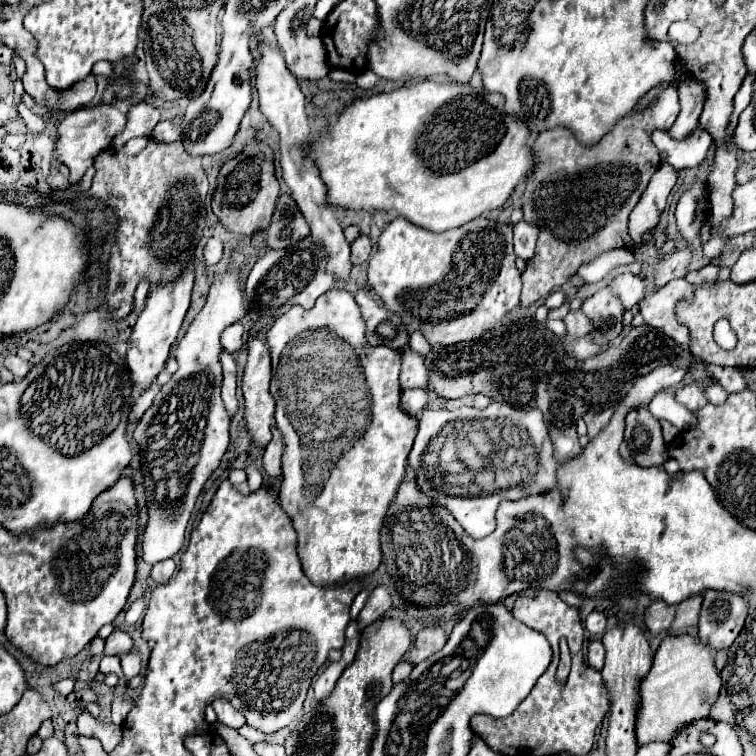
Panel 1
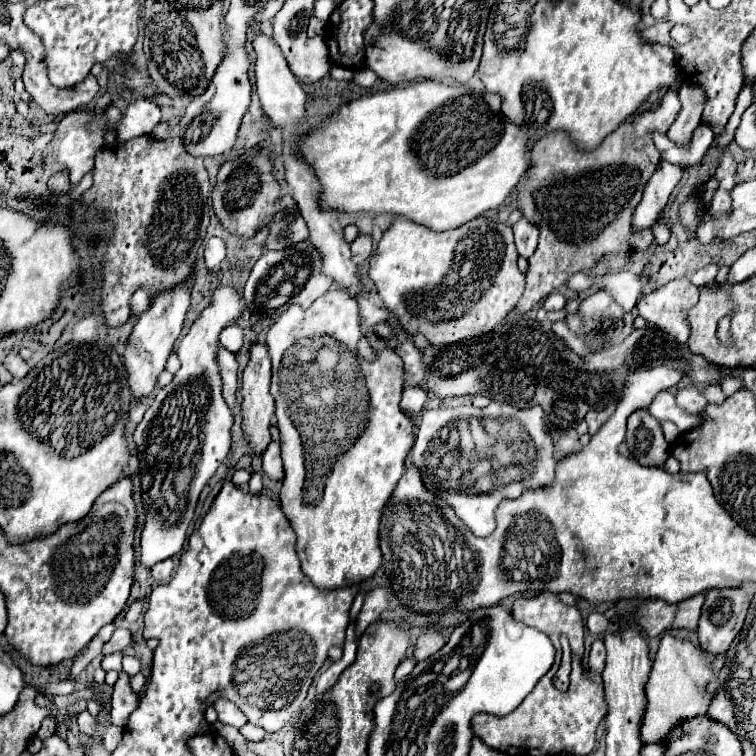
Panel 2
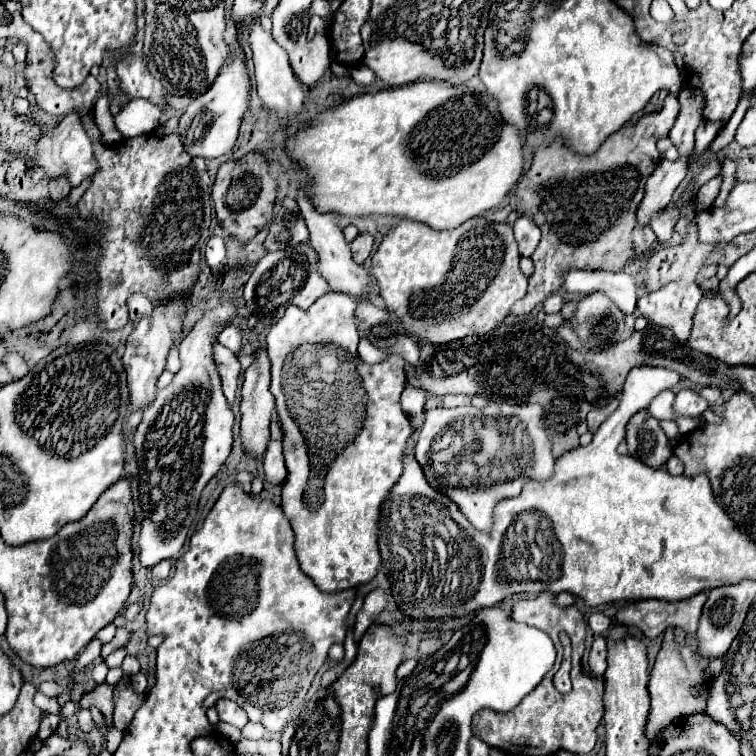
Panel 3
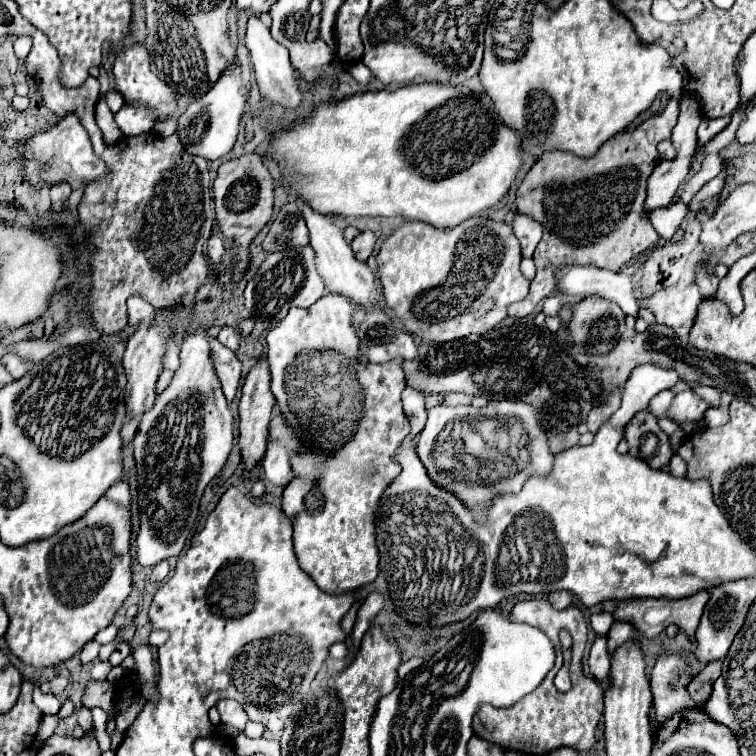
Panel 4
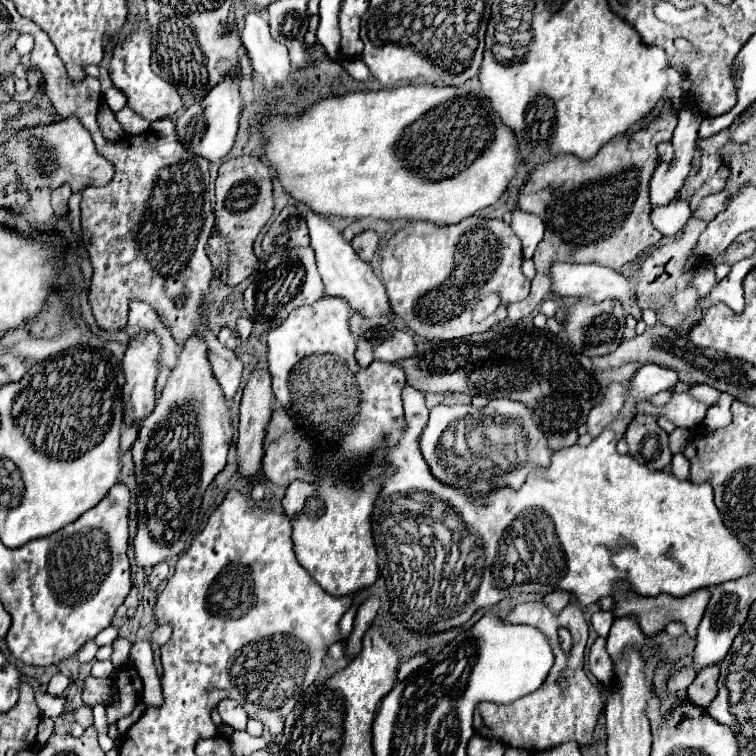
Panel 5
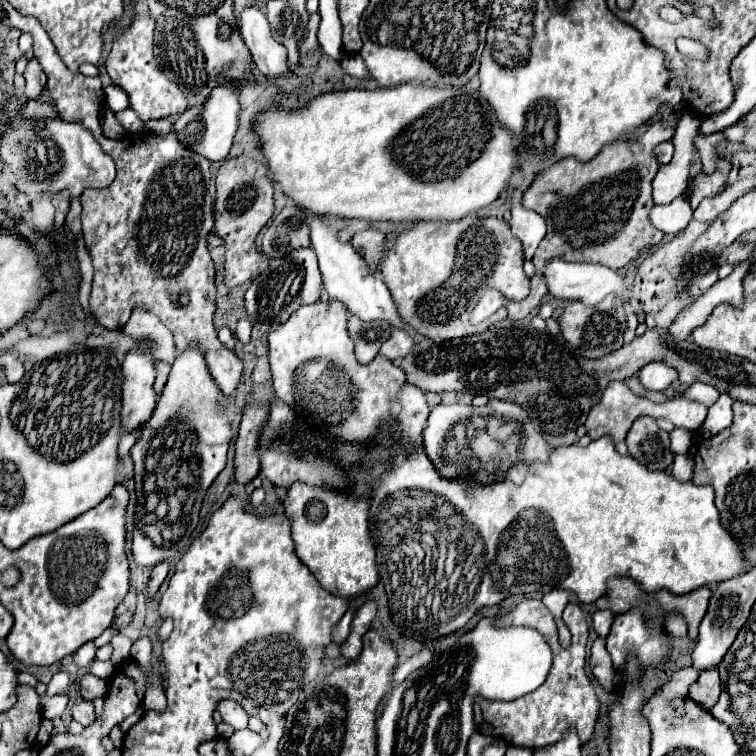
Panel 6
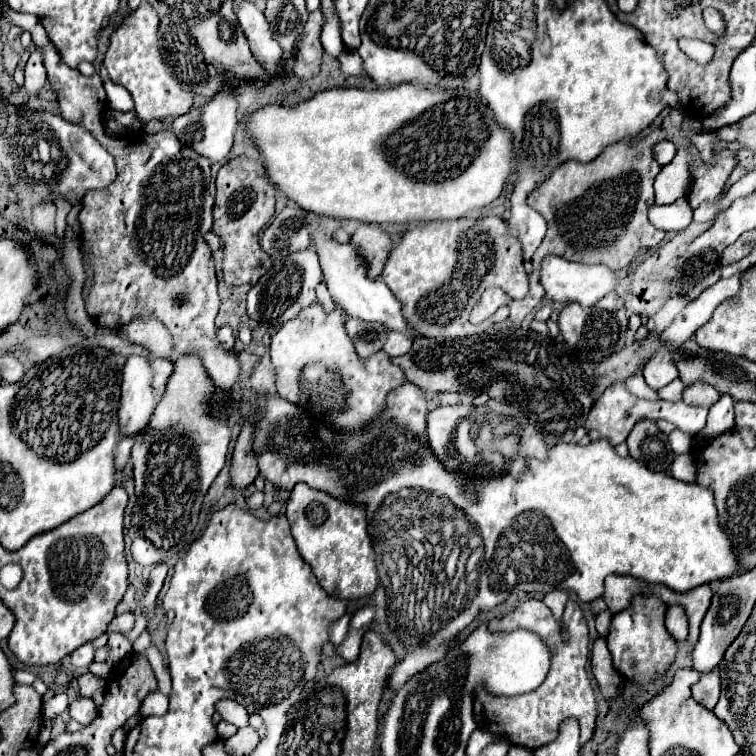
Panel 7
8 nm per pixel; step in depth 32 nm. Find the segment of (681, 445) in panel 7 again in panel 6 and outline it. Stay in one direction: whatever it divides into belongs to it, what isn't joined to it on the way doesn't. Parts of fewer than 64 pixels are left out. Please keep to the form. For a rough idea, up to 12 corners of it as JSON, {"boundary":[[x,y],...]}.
{"boundary":[[683,429],[669,434],[674,454],[686,454],[692,434]]}

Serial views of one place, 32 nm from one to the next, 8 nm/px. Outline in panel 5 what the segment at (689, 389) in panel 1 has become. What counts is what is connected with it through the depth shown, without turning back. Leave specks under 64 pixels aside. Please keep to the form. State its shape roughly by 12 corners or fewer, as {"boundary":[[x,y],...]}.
{"boundary":[[690,392],[674,394],[660,416],[694,428],[708,406]]}

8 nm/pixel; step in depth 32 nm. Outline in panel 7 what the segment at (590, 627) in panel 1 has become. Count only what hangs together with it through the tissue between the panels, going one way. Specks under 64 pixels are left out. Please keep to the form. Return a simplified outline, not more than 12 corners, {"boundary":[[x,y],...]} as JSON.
{"boundary":[[604,610],[596,616],[596,630],[600,636],[608,634],[612,612]]}

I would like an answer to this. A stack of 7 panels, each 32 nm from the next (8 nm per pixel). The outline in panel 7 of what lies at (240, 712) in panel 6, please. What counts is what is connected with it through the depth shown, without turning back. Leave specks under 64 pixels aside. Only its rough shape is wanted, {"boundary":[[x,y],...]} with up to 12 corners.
{"boundary":[[220,700],[216,710],[236,728],[248,726],[248,712],[236,700]]}

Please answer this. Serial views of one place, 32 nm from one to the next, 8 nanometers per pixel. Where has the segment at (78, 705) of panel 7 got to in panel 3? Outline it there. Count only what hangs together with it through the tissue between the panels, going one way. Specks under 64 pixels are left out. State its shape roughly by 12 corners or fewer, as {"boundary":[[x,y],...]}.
{"boundary":[[88,710],[78,712],[80,730],[90,734],[98,728]]}

